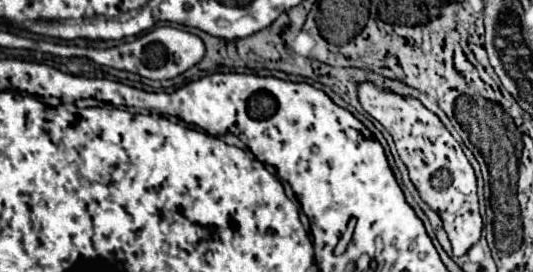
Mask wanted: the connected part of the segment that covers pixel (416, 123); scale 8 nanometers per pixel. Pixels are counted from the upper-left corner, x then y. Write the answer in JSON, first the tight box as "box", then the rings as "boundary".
{"box":[358,82,482,256],"boundary":[[[360,82],[358,100],[362,108],[392,134],[398,156],[406,164],[420,198],[442,218],[454,256],[464,256],[482,236],[482,218],[478,212],[476,174],[460,144],[440,118],[416,98],[404,98],[390,90],[382,90],[372,82]]]}

